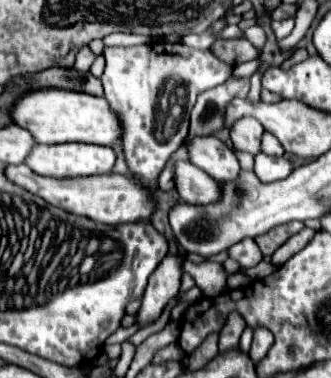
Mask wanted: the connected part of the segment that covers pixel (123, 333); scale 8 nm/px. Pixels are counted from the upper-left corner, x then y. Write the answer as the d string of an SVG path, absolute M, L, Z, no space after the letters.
M134 324L134 326L128 326L128 328L118 328L108 340L106 340L106 344L122 344L124 340L128 340L132 334L136 334L142 326L140 324Z

